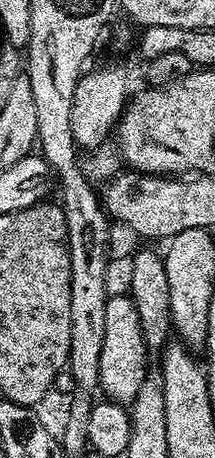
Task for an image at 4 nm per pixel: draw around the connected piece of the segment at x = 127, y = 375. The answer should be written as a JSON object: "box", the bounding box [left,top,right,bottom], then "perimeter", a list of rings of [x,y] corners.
{"box":[98,295,149,405],"perimeter":[[[113,295],[105,305],[105,341],[101,348],[101,373],[99,374],[98,390],[103,391],[108,400],[120,405],[130,405],[137,397],[137,389],[141,389],[143,382],[149,377],[147,371],[147,354],[149,348],[145,337],[141,333],[141,317],[137,317],[137,309],[133,305],[130,295]]]}

